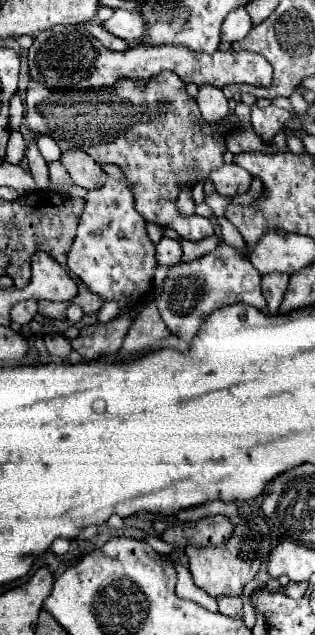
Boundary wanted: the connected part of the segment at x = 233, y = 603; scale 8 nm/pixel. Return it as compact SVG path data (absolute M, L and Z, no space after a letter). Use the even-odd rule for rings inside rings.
M218 598L218 606L220 606L220 612L230 616L230 618L242 618L244 616L244 610L242 610L242 598Z

